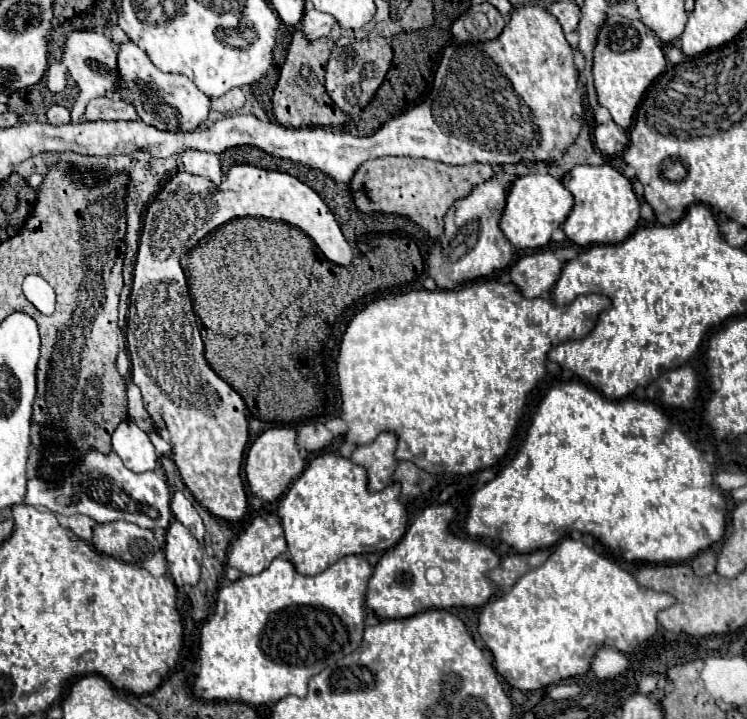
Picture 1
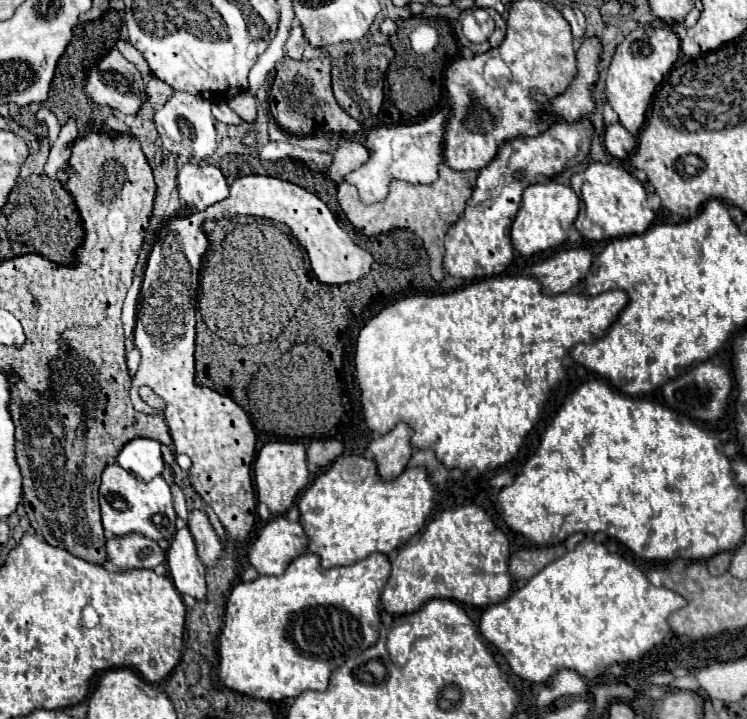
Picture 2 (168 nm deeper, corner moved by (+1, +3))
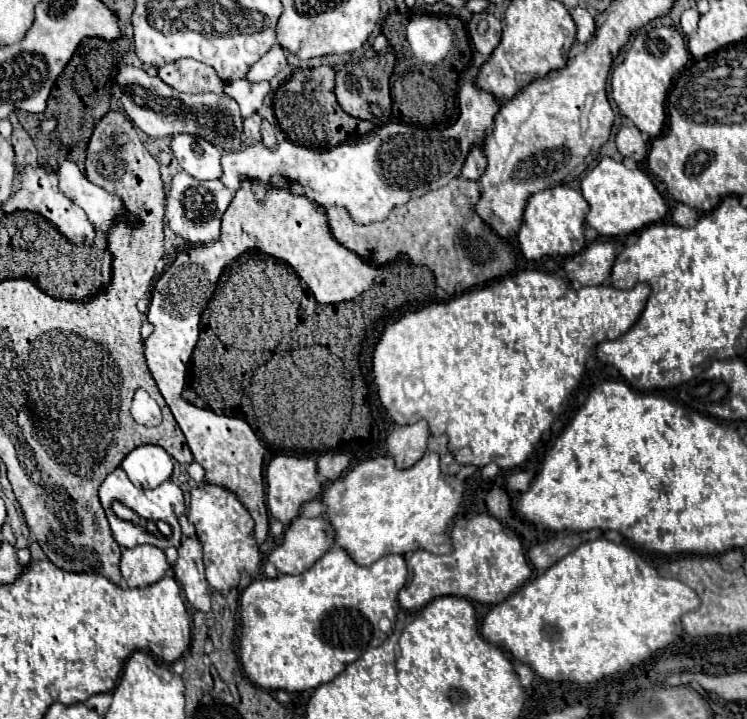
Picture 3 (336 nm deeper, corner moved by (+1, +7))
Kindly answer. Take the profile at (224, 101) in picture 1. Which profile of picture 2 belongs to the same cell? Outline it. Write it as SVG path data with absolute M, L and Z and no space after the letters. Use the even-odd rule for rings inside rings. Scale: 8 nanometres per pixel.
M238 94L238 96L234 96L234 98L230 98L228 100L228 106L234 110L234 112L238 112L246 122L250 122L250 124L256 124L256 100L252 98L252 96L248 96L248 94Z

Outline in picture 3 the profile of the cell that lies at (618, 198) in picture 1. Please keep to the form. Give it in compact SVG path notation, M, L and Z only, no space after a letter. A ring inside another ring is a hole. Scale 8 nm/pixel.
M602 158L580 182L580 190L584 200L590 204L590 212L586 214L586 224L592 226L600 236L622 236L644 226L656 224L666 214L666 204L658 194L652 180L638 168L630 170L622 162L612 158Z

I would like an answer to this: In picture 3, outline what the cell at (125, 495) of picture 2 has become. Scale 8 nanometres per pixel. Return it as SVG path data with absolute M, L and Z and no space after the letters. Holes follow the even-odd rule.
M118 466L114 472L110 472L106 476L106 480L102 482L100 486L100 502L106 510L106 516L108 516L108 522L110 522L110 530L114 534L114 540L124 546L124 548L132 548L132 546L138 546L138 544L152 544L152 546L158 546L162 550L166 550L168 546L174 546L178 548L180 546L180 540L182 540L182 532L180 532L180 524L178 524L178 518L184 514L186 506L184 506L184 498L182 498L182 490L166 480L162 482L158 488L154 490L142 490L142 488L136 488L126 472ZM114 500L120 500L124 506L128 506L130 510L134 510L142 520L140 524L134 524L134 522L126 522L122 518L118 518L112 510L112 502Z

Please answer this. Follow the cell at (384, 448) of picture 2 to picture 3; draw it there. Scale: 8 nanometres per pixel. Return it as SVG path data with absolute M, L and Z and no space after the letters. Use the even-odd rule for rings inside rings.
M426 420L394 428L386 436L386 452L394 458L396 468L410 468L416 464L426 452L428 436L430 432Z

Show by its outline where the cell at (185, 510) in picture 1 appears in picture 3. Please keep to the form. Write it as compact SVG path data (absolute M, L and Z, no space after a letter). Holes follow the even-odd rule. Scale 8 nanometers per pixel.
M204 484L202 488L194 488L190 498L188 520L196 526L198 540L202 542L206 578L214 590L226 594L232 586L238 586L242 570L248 574L258 574L262 558L256 542L250 536L254 520L230 490L210 484Z

